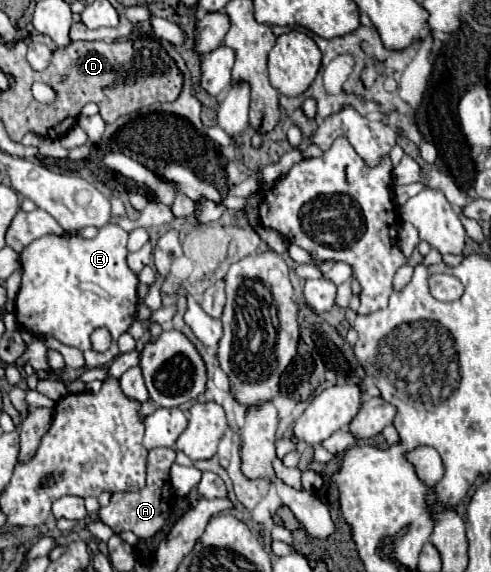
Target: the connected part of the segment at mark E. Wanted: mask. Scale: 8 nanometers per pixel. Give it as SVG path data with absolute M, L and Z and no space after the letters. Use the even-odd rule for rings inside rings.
M106 223L94 239L82 239L82 237L58 237L58 235L44 235L36 241L32 241L22 253L20 263L24 267L22 275L22 287L16 297L16 321L20 329L32 331L38 337L52 335L60 343L76 347L82 351L86 367L102 367L112 363L112 359L118 355L118 337L128 331L132 321L136 319L136 305L138 305L138 277L130 271L126 265L126 241L128 233L118 227L116 223ZM106 327L112 335L112 345L108 351L98 353L90 345L92 331Z

